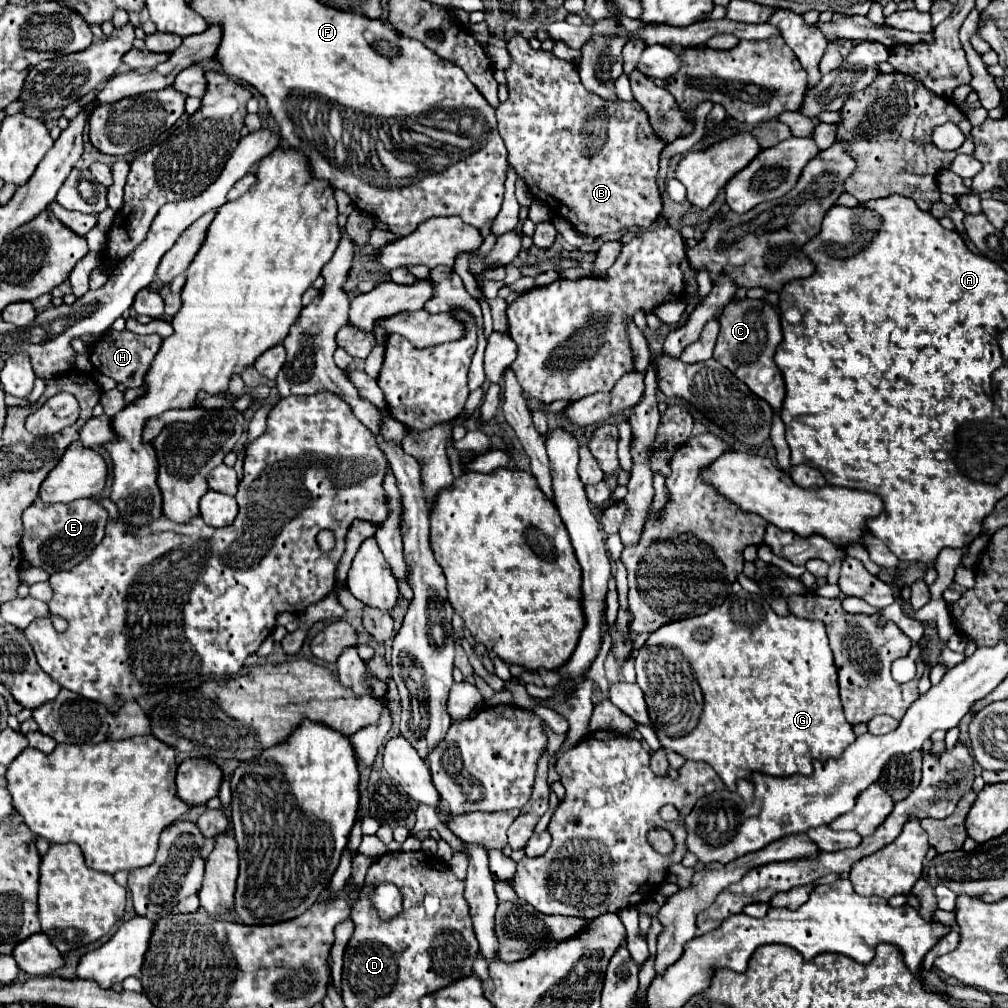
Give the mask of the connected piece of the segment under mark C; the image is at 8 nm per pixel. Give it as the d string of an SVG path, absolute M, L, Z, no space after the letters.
M740 298L732 300L724 308L718 322L720 332L714 348L714 360L726 366L738 380L742 380L756 396L764 398L774 410L780 410L784 400L784 380L772 360L776 346L782 342L778 312L762 300Z

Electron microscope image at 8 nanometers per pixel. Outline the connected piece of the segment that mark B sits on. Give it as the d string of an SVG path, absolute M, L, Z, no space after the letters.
M514 36L506 48L512 54L512 66L506 70L510 98L496 108L498 132L506 144L508 162L534 192L532 196L586 236L614 234L632 226L650 228L662 210L656 174L664 144L654 136L642 106L636 100L606 104L606 100L590 96L582 88L578 68L572 62L558 60L552 52L530 48L522 36Z

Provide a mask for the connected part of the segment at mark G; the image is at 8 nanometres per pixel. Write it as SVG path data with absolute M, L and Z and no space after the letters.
M746 590L730 594L722 606L702 616L684 618L652 632L636 656L636 684L642 686L650 722L662 748L686 760L710 764L728 790L736 790L736 780L746 778L750 772L810 776L812 760L842 756L856 738L838 700L838 678L824 624L792 614L778 616L766 598Z

